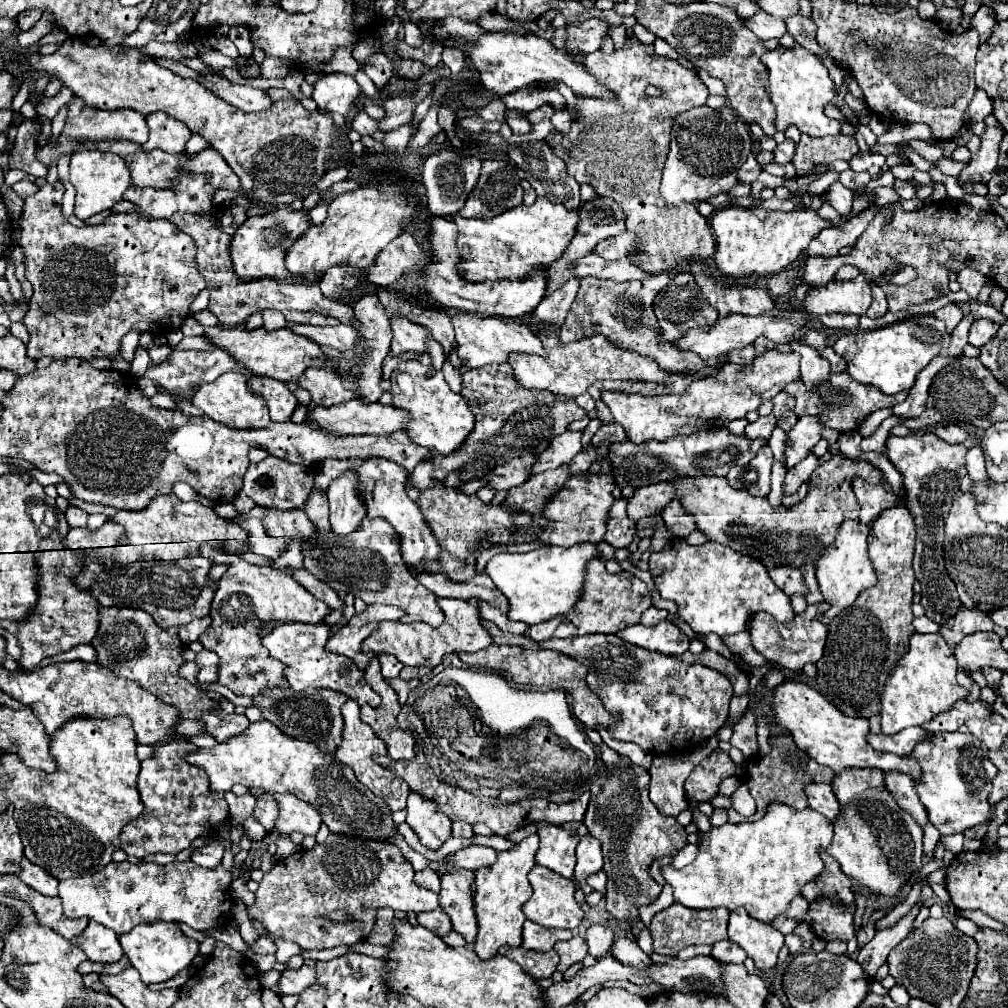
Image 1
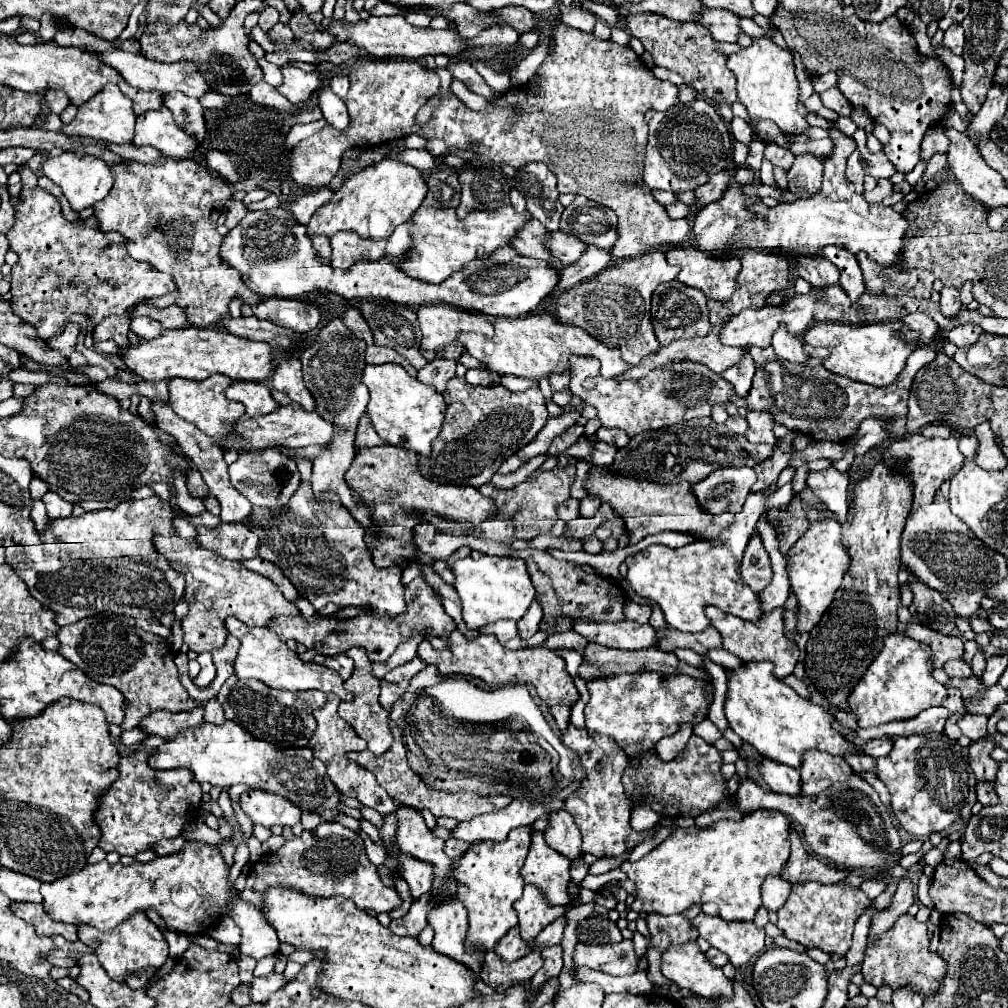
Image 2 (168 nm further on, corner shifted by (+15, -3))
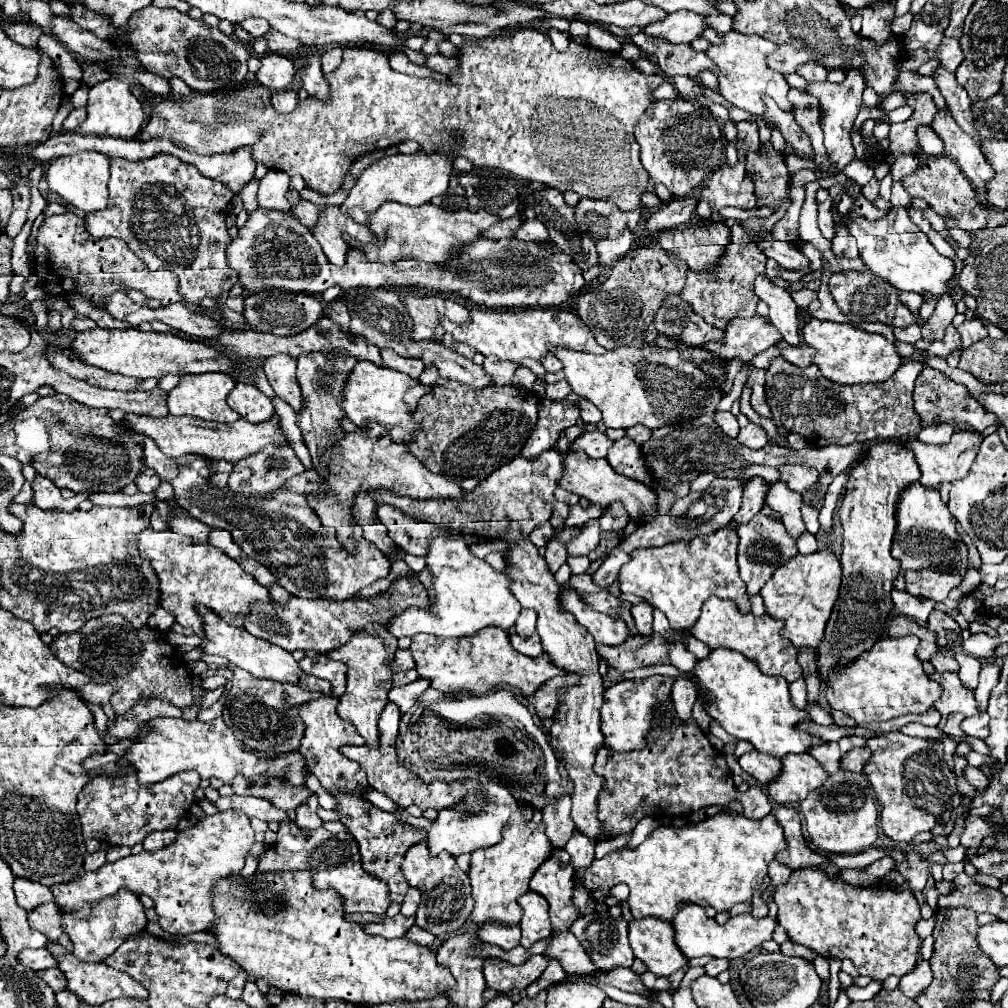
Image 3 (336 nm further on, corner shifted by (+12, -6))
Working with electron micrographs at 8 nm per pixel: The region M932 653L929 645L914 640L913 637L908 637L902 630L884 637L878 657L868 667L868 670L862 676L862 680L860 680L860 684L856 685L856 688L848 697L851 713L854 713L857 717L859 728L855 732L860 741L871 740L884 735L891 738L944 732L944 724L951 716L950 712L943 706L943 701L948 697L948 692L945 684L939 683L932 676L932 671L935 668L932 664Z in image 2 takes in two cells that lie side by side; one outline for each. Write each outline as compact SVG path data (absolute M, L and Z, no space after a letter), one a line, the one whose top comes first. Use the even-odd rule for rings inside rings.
M902 630L884 637L878 657L848 697L851 713L856 715L859 728L876 728L882 724L906 721L925 709L943 706L948 692L945 684L932 676L935 668L932 653L929 645L908 637Z
M944 706L925 709L922 713L906 721L895 721L879 725L876 728L856 729L860 741L867 741L888 735L891 737L909 735L926 735L926 733L943 733L944 724L951 716Z

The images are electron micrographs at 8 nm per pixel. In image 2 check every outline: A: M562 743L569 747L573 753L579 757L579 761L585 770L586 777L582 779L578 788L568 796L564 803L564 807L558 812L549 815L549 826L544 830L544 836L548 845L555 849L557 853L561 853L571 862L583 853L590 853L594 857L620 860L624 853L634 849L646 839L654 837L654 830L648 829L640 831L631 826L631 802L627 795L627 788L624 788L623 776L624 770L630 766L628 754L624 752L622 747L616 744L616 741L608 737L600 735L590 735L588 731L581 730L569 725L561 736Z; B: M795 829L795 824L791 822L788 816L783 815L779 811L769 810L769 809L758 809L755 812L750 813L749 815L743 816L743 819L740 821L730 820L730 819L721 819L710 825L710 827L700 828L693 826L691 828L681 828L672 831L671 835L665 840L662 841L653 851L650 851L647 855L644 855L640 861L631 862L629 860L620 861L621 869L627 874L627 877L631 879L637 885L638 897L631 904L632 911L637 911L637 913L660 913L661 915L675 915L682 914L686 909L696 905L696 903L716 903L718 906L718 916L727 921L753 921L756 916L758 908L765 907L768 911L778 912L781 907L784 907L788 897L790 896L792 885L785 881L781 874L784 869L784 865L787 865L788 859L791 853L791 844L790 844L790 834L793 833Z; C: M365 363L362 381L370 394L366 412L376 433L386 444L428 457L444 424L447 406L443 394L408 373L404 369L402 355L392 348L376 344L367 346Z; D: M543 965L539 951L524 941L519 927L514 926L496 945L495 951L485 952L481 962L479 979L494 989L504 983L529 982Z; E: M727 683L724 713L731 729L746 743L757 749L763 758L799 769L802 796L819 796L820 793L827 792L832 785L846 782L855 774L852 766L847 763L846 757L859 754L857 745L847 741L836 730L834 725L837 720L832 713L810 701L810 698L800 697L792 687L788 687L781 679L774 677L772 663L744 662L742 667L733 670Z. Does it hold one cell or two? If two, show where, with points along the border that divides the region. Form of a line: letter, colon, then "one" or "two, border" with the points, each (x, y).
A: two, border (562, 808), (572, 817), (573, 823), (579, 830), (581, 850), (583, 852)
B: two, border (780, 876), (770, 875), (763, 882), (761, 889), (763, 905)
C: two, border (402, 364), (386, 362), (367, 365)
D: two, border (533, 950), (511, 961), (494, 952)
E: two, border (845, 758), (824, 751), (811, 750), (802, 758), (799, 770)

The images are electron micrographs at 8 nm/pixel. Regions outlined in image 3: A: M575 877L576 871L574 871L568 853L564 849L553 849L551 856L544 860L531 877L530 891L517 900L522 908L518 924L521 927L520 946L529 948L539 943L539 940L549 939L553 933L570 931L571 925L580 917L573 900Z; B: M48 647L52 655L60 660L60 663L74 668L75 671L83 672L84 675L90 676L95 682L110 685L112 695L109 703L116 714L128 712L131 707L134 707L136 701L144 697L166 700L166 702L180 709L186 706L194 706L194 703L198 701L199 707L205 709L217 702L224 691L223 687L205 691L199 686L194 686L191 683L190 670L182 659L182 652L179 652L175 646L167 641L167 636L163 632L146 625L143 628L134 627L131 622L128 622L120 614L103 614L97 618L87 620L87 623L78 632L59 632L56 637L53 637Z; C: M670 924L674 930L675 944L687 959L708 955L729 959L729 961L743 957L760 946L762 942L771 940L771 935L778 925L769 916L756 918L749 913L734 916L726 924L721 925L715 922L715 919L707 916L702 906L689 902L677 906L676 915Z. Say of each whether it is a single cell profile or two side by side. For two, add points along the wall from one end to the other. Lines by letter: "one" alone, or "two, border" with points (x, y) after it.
A: two, border (530, 891), (538, 893), (548, 904), (549, 920), (554, 932)
B: one
C: one

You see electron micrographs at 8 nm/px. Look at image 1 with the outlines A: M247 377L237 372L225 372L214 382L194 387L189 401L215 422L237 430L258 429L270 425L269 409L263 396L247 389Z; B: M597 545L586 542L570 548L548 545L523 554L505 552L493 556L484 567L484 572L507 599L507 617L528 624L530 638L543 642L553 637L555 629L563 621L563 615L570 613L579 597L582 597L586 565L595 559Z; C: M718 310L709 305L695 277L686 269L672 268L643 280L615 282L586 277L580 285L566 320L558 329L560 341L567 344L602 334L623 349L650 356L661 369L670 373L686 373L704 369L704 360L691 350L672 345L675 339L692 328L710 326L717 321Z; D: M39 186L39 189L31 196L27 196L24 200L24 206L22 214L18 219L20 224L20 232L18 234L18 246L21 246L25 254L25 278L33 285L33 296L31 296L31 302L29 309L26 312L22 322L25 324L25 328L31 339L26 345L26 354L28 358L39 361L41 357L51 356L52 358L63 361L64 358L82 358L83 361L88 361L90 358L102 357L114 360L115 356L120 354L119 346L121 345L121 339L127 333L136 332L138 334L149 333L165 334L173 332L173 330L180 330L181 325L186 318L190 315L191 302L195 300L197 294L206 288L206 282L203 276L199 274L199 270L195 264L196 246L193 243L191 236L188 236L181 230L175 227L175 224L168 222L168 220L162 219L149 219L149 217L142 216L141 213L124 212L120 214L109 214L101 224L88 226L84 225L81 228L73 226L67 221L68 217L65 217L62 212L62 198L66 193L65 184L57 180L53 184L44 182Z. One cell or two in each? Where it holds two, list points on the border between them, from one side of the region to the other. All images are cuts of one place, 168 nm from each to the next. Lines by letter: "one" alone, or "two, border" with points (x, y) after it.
A: one
B: two, border (562, 615), (554, 615), (529, 627)
C: two, border (681, 270), (656, 294), (653, 301), (653, 310), (659, 327), (659, 336), (671, 341)
D: one

